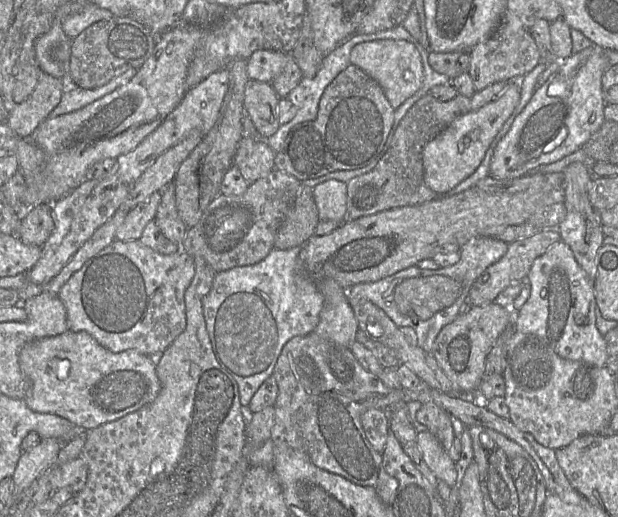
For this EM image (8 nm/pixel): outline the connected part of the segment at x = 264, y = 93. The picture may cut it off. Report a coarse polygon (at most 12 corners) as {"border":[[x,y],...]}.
{"border":[[248,80],[245,115],[261,139],[280,127],[272,83]]}

